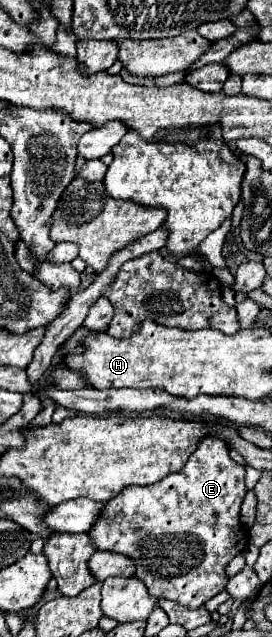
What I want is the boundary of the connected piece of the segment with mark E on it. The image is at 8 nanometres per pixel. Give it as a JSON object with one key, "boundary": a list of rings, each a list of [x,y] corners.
{"boundary":[[[205,437],[205,439],[199,443],[199,447],[195,449],[195,453],[191,453],[187,465],[185,465],[179,473],[171,473],[167,479],[161,479],[161,481],[157,481],[157,483],[153,483],[153,485],[147,485],[147,487],[127,487],[121,495],[117,495],[115,499],[111,499],[111,501],[105,505],[105,511],[103,511],[101,519],[97,521],[97,525],[89,531],[89,535],[91,535],[93,543],[97,545],[97,549],[129,555],[129,557],[133,559],[133,563],[135,563],[135,567],[137,567],[135,577],[141,579],[141,581],[147,585],[147,589],[149,589],[149,593],[151,593],[153,597],[157,597],[157,599],[171,599],[171,601],[177,601],[177,603],[187,605],[187,607],[191,607],[191,609],[197,609],[197,607],[205,605],[205,601],[209,601],[211,597],[215,597],[217,593],[221,593],[221,591],[225,589],[225,585],[227,585],[227,581],[229,581],[227,575],[225,575],[225,567],[227,567],[229,561],[231,561],[237,553],[241,553],[241,551],[245,549],[245,545],[247,545],[247,527],[241,525],[241,521],[239,521],[239,507],[241,507],[241,501],[243,501],[245,493],[247,493],[247,487],[245,487],[245,467],[237,465],[237,463],[229,457],[229,447],[227,447],[227,443],[225,443],[223,439],[219,439],[219,437]]]}

